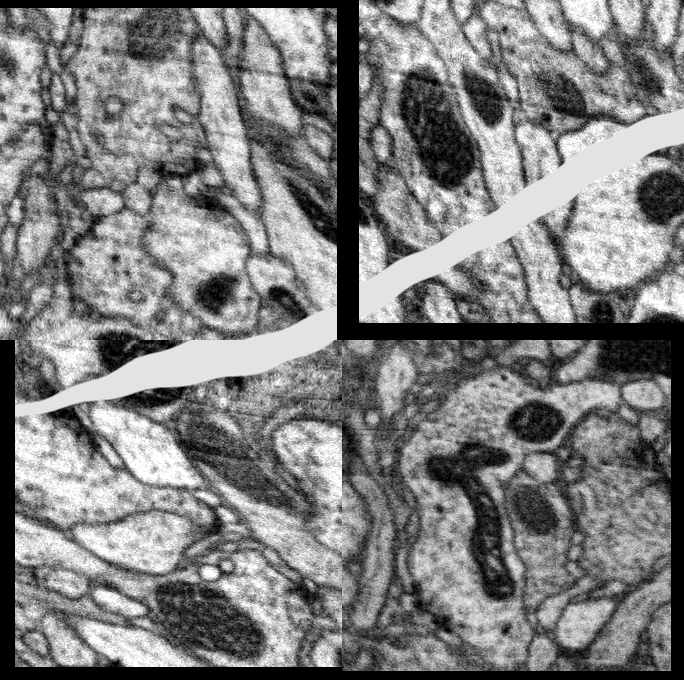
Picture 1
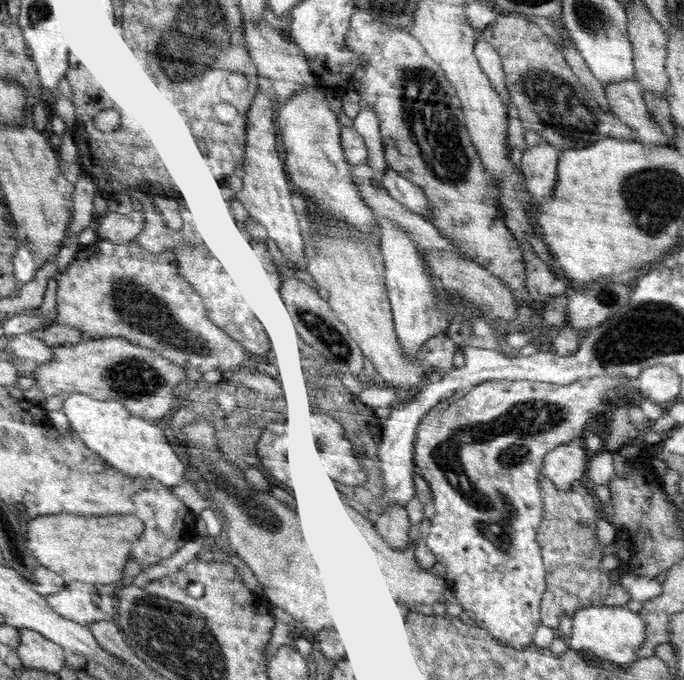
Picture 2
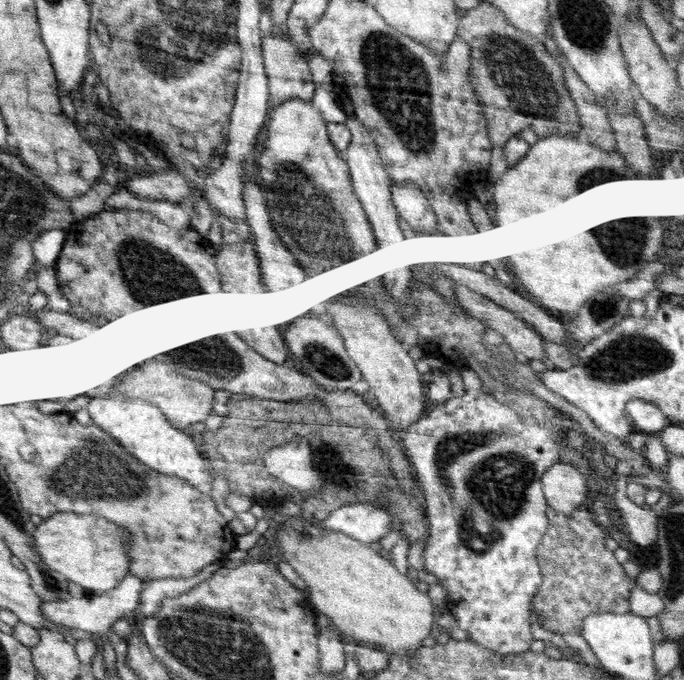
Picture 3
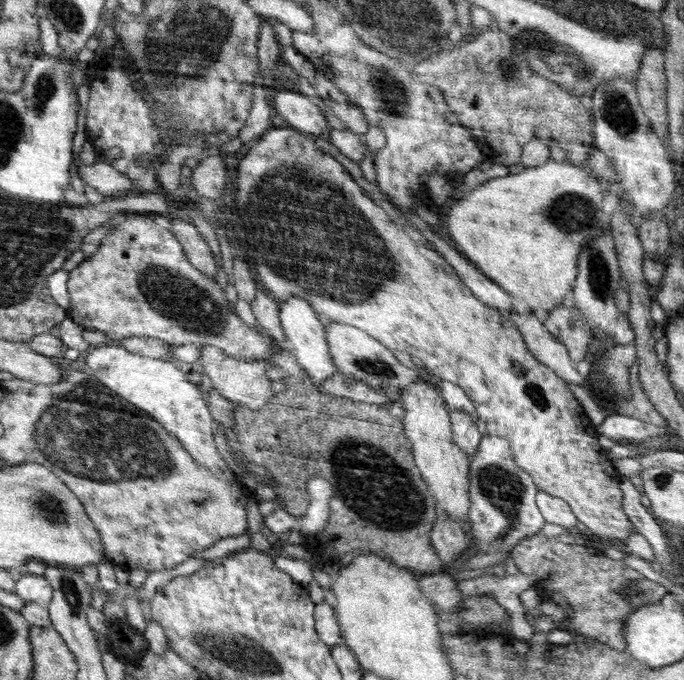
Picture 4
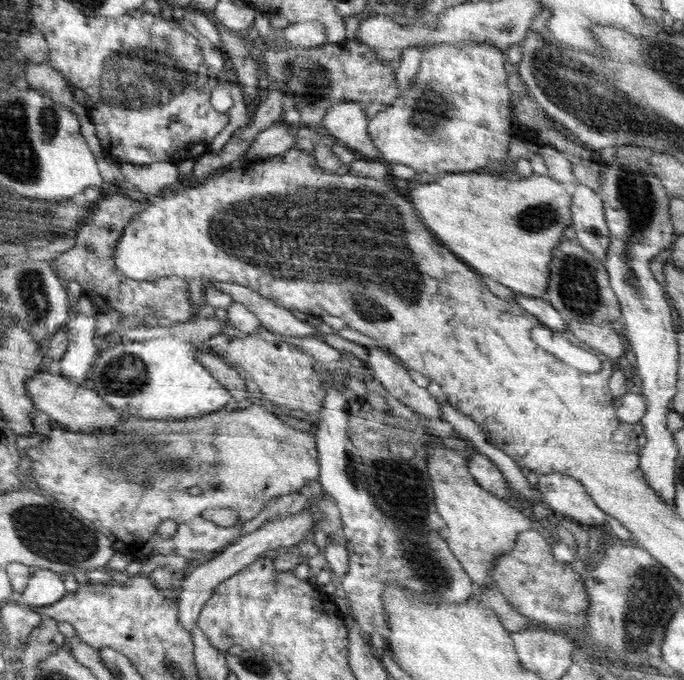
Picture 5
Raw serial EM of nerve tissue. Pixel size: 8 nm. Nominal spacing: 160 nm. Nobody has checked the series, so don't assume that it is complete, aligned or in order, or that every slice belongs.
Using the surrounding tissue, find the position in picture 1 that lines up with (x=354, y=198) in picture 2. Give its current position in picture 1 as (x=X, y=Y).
(x=331, y=194)

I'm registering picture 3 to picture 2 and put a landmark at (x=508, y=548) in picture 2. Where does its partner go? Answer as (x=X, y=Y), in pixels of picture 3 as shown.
(x=500, y=566)

